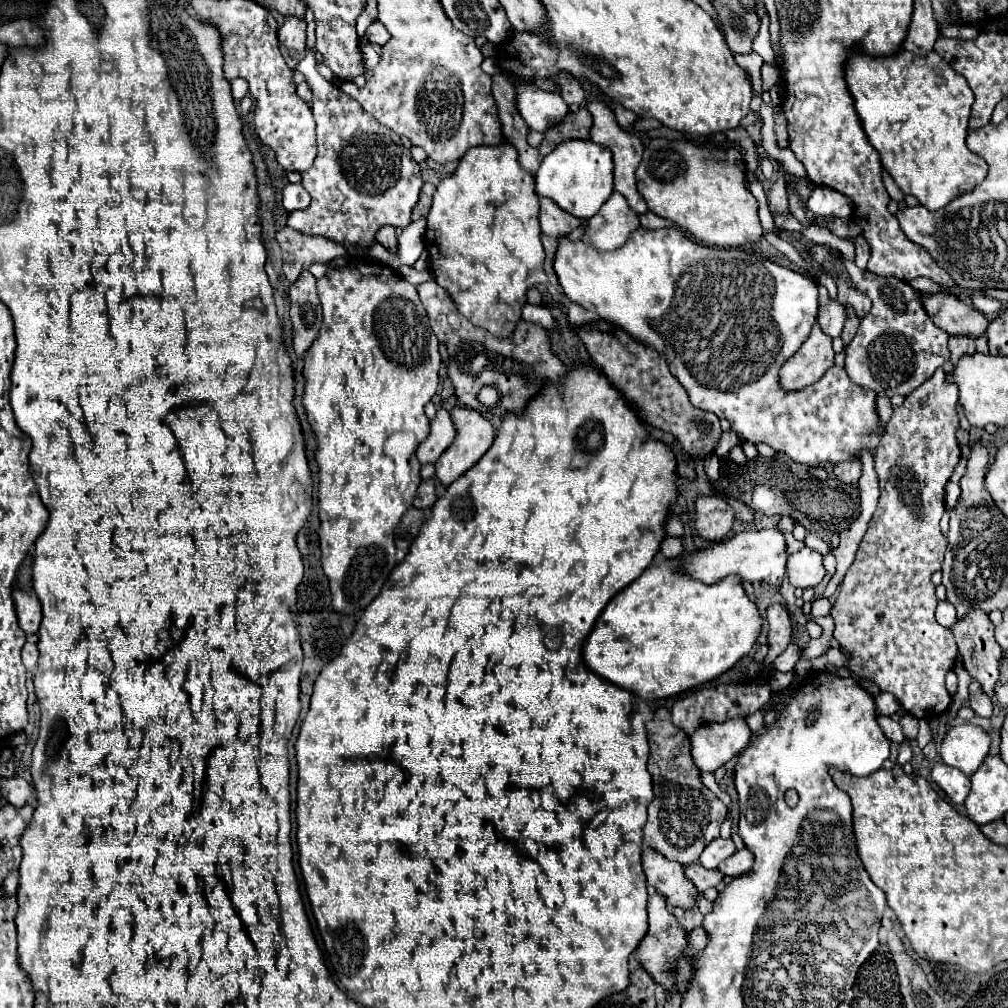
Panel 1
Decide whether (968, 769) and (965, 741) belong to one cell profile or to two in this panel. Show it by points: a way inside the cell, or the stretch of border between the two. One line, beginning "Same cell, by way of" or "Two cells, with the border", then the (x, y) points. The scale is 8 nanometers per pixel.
Same cell, by way of (968, 755)

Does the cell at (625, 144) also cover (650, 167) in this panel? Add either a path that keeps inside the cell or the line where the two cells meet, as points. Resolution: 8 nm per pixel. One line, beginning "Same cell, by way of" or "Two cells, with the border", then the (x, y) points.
Two cells, with the border (646, 144), (642, 161), (636, 172), (636, 180), (637, 189), (643, 196), (645, 203), (647, 203), (648, 210)

